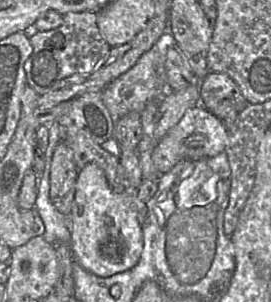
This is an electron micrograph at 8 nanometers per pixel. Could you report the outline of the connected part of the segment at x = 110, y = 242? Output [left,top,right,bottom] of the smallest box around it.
[68,164,143,277]

